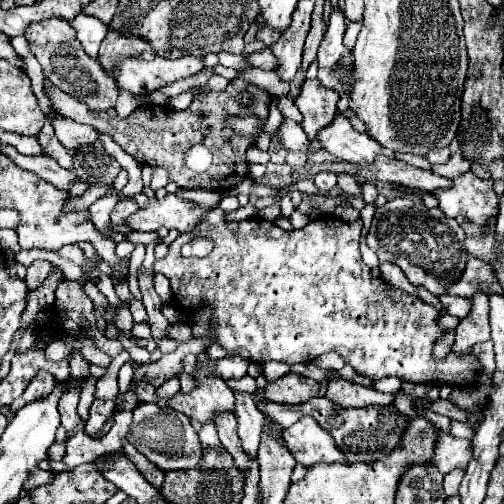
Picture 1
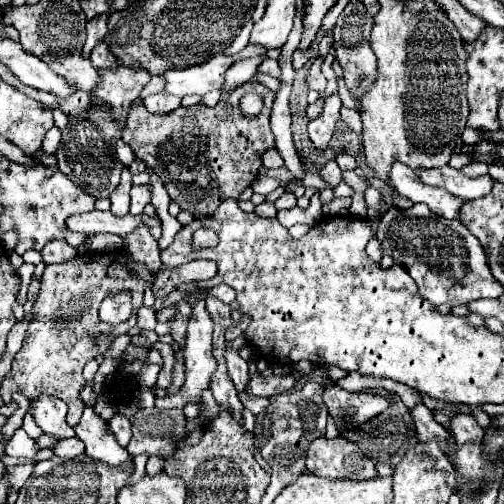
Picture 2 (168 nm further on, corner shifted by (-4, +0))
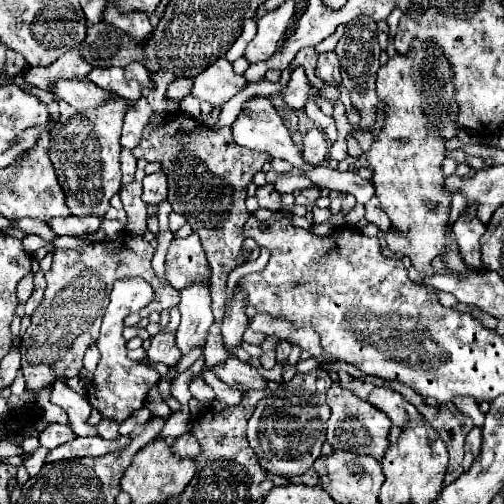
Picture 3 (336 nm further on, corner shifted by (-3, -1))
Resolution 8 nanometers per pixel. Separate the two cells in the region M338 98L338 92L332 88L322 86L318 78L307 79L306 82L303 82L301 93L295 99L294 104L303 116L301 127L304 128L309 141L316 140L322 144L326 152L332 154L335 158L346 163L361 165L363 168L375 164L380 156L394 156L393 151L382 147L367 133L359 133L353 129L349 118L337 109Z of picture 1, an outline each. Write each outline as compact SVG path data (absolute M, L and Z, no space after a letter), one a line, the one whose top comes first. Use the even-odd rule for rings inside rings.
M318 78L303 82L301 93L294 104L303 116L301 127L310 142L316 140L318 133L328 127L339 113L337 103L339 94L332 88L320 84Z
M342 112L336 114L335 120L318 133L316 141L335 158L346 163L361 165L363 168L375 164L380 156L394 156L393 151L382 147L367 133L359 133L353 129L349 118Z

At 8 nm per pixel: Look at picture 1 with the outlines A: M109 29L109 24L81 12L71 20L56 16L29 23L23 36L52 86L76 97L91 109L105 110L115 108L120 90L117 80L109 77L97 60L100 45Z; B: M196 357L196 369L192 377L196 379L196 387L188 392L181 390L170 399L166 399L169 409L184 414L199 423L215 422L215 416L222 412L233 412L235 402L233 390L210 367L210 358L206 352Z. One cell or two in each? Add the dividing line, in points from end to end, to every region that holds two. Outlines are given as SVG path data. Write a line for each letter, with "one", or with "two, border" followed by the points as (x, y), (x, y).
A: two, border (71, 20), (70, 23), (83, 50), (88, 56), (96, 60)
B: one

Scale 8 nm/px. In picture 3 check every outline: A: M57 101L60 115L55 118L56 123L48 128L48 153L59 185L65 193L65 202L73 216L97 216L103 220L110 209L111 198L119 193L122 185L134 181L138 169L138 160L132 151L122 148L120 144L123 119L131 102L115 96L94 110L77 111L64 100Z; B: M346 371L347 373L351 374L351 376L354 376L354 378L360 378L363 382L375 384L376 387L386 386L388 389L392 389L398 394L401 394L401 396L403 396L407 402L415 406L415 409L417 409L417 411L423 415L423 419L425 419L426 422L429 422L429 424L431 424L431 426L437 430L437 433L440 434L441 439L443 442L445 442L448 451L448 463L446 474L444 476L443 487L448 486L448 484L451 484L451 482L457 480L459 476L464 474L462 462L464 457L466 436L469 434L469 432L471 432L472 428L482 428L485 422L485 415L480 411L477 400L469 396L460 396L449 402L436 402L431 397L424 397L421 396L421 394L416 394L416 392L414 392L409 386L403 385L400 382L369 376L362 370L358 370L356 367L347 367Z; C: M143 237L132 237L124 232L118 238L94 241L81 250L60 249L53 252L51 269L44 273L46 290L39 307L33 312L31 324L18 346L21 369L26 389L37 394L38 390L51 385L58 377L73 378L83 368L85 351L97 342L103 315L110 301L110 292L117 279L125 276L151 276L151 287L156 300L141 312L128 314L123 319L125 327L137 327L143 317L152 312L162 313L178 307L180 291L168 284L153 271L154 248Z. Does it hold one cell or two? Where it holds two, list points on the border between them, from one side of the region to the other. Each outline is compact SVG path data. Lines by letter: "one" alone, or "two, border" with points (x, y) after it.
A: two, border (122, 148), (119, 154), (122, 184)
B: two, border (452, 400), (455, 406), (475, 426)
C: one

